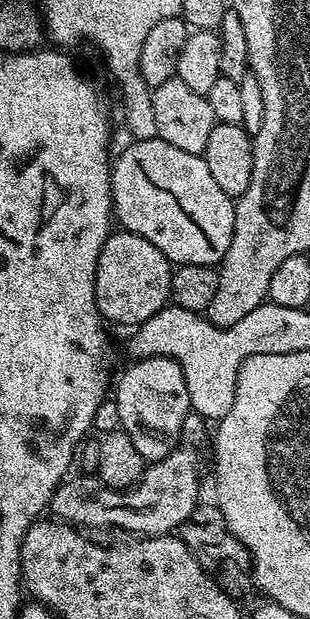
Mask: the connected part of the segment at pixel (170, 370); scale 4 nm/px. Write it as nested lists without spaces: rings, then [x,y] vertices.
[[[139,358],[135,360],[135,363],[132,364],[131,367],[128,368],[127,371],[124,372],[123,375],[119,378],[119,383],[114,383],[113,386],[113,398],[115,394],[115,414],[119,417],[118,425],[122,430],[126,432],[129,436],[129,440],[133,440],[133,445],[137,447],[137,452],[141,452],[141,456],[147,463],[160,462],[165,456],[169,456],[173,453],[181,442],[182,435],[182,425],[185,424],[185,418],[187,414],[192,413],[191,409],[191,393],[189,392],[189,388],[187,387],[187,377],[183,374],[183,369],[181,368],[181,364],[177,364],[172,360],[172,358]]]

